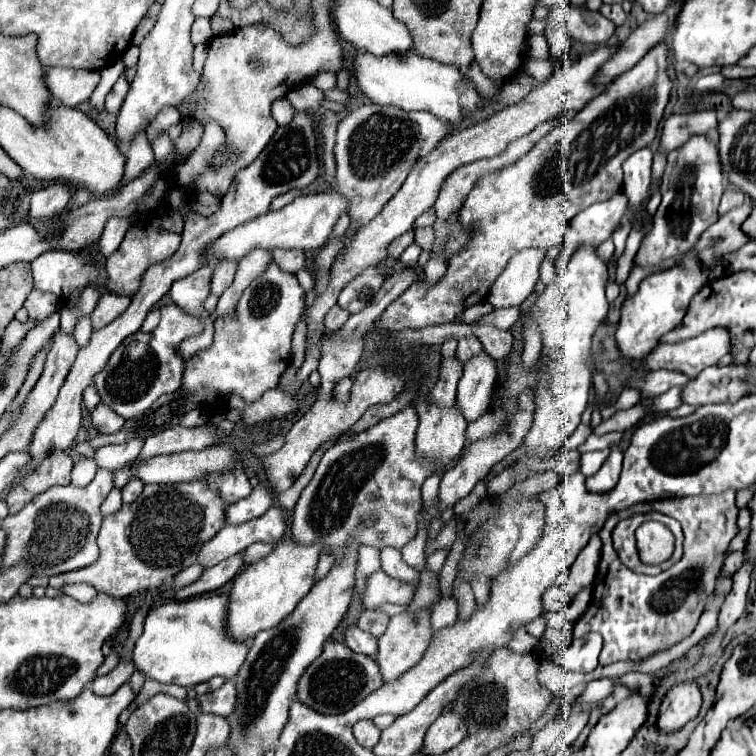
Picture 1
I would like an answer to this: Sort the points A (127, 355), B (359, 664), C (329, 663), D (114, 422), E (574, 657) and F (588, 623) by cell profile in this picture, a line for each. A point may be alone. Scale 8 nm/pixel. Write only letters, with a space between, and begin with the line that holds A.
A
B C
D
E
F

